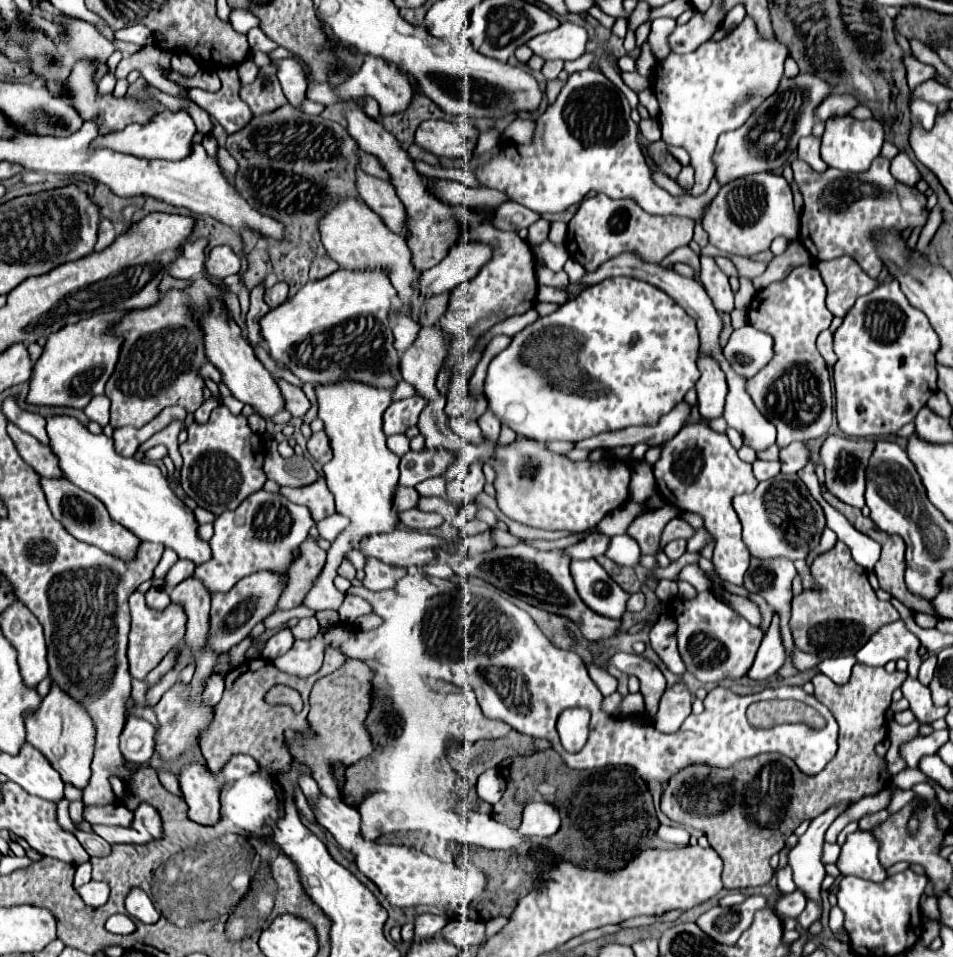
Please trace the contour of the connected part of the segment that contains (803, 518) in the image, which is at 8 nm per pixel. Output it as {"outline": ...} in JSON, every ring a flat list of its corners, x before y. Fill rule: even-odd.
{"outline":[[778,473,776,477,758,483,752,493,734,497,734,509,742,523,742,541,756,559,806,559,808,553,820,543,820,535,826,527,822,507,814,497,810,497,798,475]]}

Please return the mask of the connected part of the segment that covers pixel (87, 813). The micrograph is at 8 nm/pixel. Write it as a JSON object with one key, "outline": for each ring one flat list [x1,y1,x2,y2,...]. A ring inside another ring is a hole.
{"outline":[[112,803,112,805,92,805,92,809,84,809,84,821,90,825,130,825,132,823,132,813,124,805]]}

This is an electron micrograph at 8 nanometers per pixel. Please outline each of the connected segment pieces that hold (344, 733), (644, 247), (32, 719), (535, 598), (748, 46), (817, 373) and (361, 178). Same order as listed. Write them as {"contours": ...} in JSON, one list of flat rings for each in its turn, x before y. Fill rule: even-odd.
{"contours":[[[348,657,348,661,340,669,314,683,310,693,310,713,308,713,310,733,302,735,294,729,286,729,286,741,294,751,296,763,306,765,312,771,314,781,328,797,340,799,338,783,332,777,330,763,340,761,348,767,364,759,372,751,372,745,368,741,370,737,362,725,366,717,364,713,368,711,370,705,370,685,368,685,370,679,372,679,372,669,366,663]],[[594,195,592,199,584,199,576,211,576,215,568,221,568,233,566,233,566,249,574,261,578,261,584,271,596,271,600,263,618,257,620,253,636,253,644,257,644,261,660,263,666,255,670,255,674,249,684,247,692,241,692,229,694,223,686,217,656,217,640,209,632,199,608,199,606,195]],[[54,681,46,697,38,709,24,713,26,723,26,741,34,745,60,773,60,777,80,789,84,789,90,781,90,763,94,757,94,725,88,717,86,709,74,699,68,697]],[[520,543,514,547,506,547,506,549,496,549,496,551,498,551,498,555,480,553,474,557,466,557,460,563,460,567,454,571,462,577,470,577,470,575,480,577,480,579,492,583,494,587,506,591,508,595,514,595,534,607,540,607,548,613,556,613,556,615,564,615,564,617,572,619,574,623,578,623,580,631,590,641,612,637,612,633,618,631,618,621,612,621,608,617,594,613,578,597,574,581,570,577,570,569,568,569,568,557,564,557,562,549,540,551,530,545]],[[744,17,744,21,722,41,706,41,700,45,694,53,688,55,676,55,668,53,668,57,660,59,656,63,656,77,652,81,652,91,660,103,660,127,662,127,662,141,666,145,676,145,684,147,690,157,692,157,692,167,696,171,696,183,690,191,682,191,682,188,662,171,652,172,652,178,658,186,668,191,671,195,700,195,706,191,706,187,712,181,714,175,714,165,710,155,714,153,716,139,724,131,738,129,744,125,744,121,760,107,764,99,768,99,776,89,780,79,784,77,784,61,788,57,788,47,782,45,776,37,772,41,760,37,756,23,752,17]],[[802,265,792,269,784,281,760,289,748,307,748,321,774,337,776,355,760,373,748,379,746,389,758,411,778,429,778,447,826,435,834,419,830,373,816,349,816,337,834,319,826,309,826,294,818,269]],[[356,169,356,191,362,197,362,201,382,217,388,229,402,235,406,223,406,211,394,187,388,185,388,181,372,177,362,169]]]}

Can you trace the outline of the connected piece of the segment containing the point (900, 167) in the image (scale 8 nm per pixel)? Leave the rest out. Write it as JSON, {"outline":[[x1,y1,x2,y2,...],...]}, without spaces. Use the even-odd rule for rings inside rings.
{"outline":[[898,153,890,161,890,169,892,169,892,175,898,177,898,181,908,185,908,187,914,187,920,181,920,173,918,173,916,165,910,161,910,157,906,153]]}

